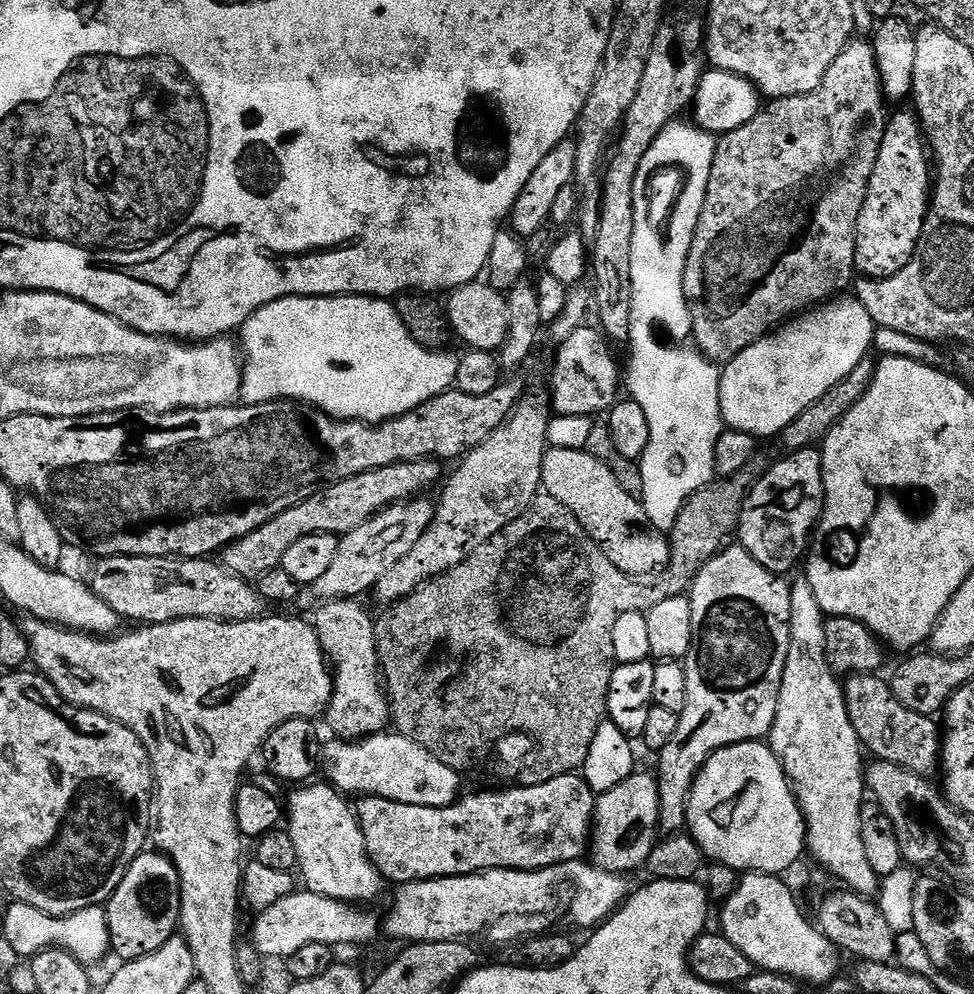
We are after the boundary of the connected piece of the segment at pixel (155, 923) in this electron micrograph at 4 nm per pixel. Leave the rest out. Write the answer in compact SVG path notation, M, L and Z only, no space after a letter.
M145 850L141 852L138 858L134 858L134 862L126 870L126 874L122 878L122 882L114 890L114 894L108 900L106 911L108 914L108 933L112 939L110 948L113 953L117 952L117 954L121 956L119 958L121 961L127 962L142 958L146 954L150 954L154 950L158 950L158 946L162 946L171 936L177 935L178 925L180 923L180 875L178 874L178 870L174 866L174 862L171 858L164 855L164 853L159 850Z

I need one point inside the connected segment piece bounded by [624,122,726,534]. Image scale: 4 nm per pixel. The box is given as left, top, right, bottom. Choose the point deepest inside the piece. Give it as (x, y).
(679, 388)

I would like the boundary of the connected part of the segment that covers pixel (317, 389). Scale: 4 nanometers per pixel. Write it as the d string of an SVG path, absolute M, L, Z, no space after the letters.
M287 296L281 300L270 302L262 306L239 329L238 340L242 345L242 356L246 363L240 377L239 399L246 404L265 404L271 400L298 400L319 408L327 416L334 416L337 420L363 420L366 424L381 424L384 420L392 420L396 416L406 414L422 402L434 398L438 394L449 391L456 382L455 355L451 356L448 350L433 350L423 348L416 339L406 330L402 318L398 318L395 307L387 299L371 296Z

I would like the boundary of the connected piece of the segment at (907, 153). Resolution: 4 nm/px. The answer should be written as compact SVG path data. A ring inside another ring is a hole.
M915 111L891 113L884 127L878 162L862 202L856 227L856 272L869 280L885 280L910 262L922 238L934 183L930 149Z

